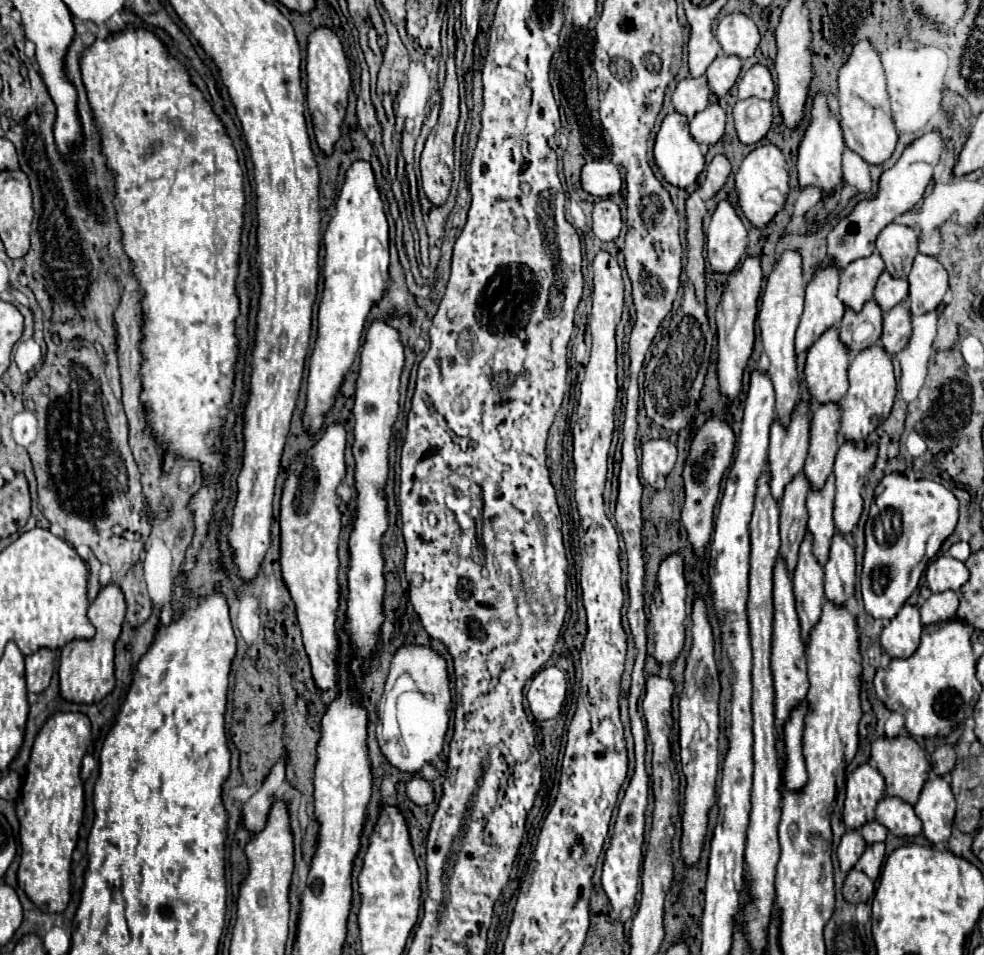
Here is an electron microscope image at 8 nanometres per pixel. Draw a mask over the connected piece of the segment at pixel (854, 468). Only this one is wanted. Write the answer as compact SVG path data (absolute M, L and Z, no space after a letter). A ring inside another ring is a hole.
M842 442L836 454L836 464L834 464L834 474L836 474L836 502L834 502L834 522L836 528L842 534L850 534L854 526L860 520L862 514L862 486L866 482L866 474L874 468L878 458L878 446L876 444L866 444L858 446L856 442Z

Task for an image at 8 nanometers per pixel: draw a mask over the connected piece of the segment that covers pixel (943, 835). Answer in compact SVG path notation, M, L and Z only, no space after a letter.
M932 776L926 780L920 798L914 804L914 810L922 820L924 836L932 844L940 844L950 838L956 800L950 782L944 776Z

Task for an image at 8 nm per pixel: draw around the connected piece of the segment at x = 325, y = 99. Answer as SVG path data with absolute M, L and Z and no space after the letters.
M320 26L310 32L308 48L306 48L306 76L308 76L308 92L306 102L308 110L314 120L314 132L318 146L330 154L336 140L340 138L340 124L344 120L346 104L348 104L348 88L350 88L350 74L346 56L340 44L340 38L326 26Z

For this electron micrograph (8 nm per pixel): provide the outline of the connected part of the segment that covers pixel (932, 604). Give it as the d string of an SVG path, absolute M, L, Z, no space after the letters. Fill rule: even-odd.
M952 590L946 592L936 592L932 594L922 606L922 624L940 624L940 622L948 622L956 616L958 610L958 596Z

